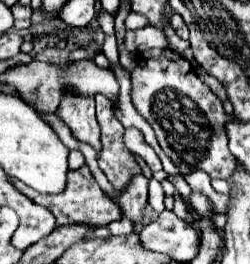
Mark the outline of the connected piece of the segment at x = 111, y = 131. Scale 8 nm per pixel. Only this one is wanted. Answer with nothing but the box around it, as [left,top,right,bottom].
[95,95,141,191]

